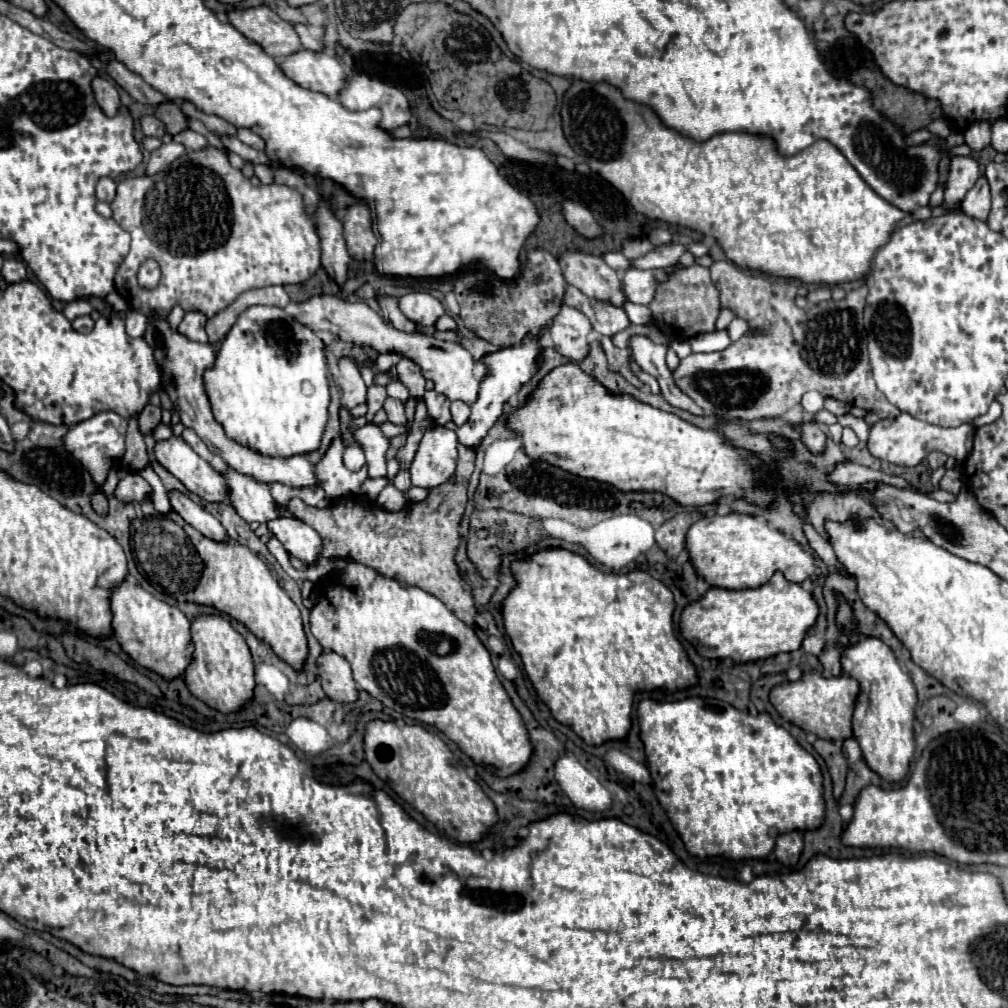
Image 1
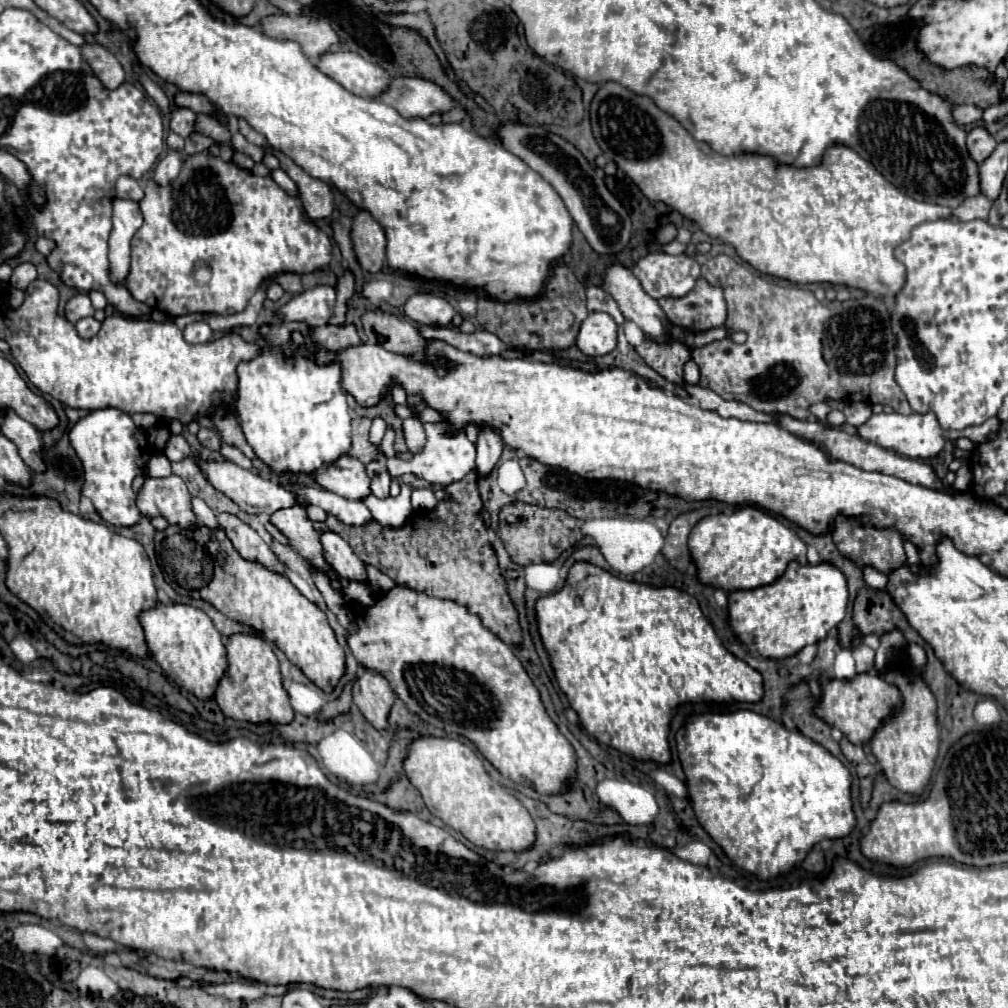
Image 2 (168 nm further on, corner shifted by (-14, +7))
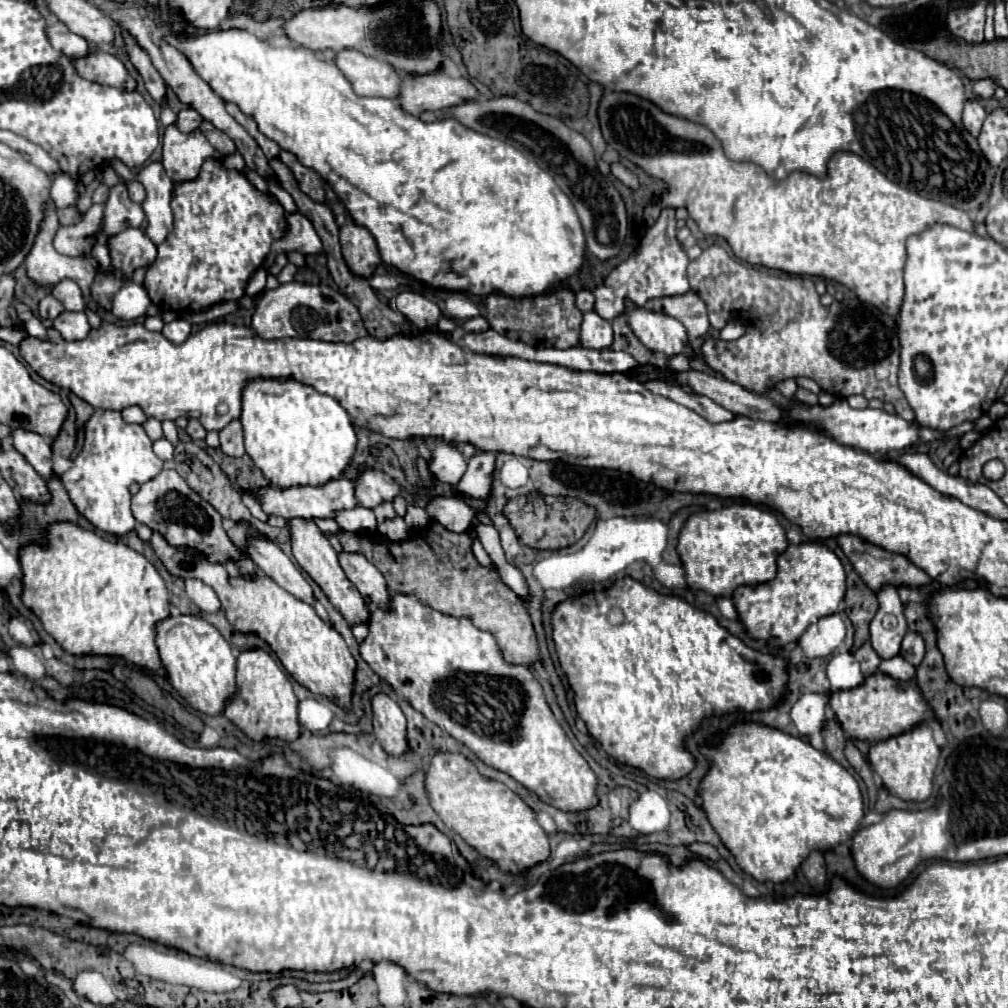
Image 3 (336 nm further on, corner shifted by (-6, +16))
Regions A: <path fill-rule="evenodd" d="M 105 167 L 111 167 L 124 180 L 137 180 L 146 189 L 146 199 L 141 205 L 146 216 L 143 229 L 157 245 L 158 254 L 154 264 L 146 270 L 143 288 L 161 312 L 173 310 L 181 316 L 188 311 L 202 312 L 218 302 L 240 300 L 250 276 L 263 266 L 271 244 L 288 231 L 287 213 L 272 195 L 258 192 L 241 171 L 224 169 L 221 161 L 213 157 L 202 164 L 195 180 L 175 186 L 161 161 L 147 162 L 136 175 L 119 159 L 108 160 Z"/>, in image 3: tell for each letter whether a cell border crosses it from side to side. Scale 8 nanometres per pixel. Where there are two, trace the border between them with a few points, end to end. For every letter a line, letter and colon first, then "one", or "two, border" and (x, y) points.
A: two, border (174, 186), (170, 200), (173, 227), (157, 245)

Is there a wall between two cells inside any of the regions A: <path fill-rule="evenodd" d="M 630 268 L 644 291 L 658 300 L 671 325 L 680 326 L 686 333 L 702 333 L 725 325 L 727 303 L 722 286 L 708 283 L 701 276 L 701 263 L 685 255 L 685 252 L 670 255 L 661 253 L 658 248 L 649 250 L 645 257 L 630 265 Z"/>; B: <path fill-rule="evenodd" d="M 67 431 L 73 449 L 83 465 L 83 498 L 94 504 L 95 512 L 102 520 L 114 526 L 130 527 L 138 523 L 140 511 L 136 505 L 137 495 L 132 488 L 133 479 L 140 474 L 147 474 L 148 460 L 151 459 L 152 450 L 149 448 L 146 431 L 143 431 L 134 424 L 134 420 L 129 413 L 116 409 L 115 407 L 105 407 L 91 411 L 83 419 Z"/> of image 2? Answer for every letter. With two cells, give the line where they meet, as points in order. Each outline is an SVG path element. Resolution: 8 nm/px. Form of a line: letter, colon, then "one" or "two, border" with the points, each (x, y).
A: two, border (700, 275), (692, 288), (684, 295), (661, 297), (658, 300)
B: one

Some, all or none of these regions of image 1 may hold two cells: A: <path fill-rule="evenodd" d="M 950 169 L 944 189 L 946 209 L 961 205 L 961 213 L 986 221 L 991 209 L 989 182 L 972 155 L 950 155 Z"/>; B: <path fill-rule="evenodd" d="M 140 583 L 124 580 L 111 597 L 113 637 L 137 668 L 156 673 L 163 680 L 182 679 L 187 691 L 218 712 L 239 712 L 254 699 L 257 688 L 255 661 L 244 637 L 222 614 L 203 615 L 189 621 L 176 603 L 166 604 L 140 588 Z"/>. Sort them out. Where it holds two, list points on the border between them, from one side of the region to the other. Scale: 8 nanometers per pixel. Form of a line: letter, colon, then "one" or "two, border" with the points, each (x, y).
A: two, border (981, 174), (963, 196), (961, 204)
B: two, border (190, 622), (190, 637), (194, 648), (192, 660), (185, 668), (182, 678)

